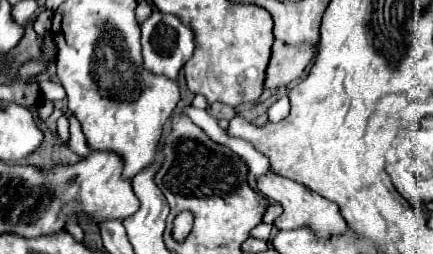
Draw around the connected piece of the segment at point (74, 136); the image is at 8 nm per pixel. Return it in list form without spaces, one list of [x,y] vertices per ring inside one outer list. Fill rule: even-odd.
[[[70,116],[70,150],[76,152],[78,156],[86,156],[90,152],[86,138],[82,134],[82,126],[74,116]]]

